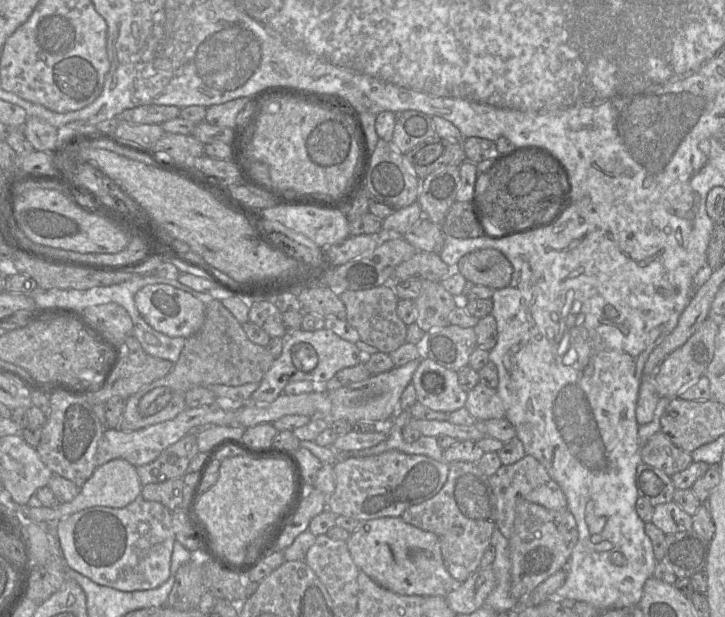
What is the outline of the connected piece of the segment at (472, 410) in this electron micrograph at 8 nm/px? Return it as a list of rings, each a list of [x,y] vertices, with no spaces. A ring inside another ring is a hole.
[[[480,382],[467,392],[464,407],[476,421],[505,417],[505,407],[497,390]]]

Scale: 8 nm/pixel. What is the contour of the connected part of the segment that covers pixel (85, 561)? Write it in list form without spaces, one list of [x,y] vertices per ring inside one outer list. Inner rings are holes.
[[[141,497],[123,508],[95,506],[60,520],[56,533],[67,567],[93,582],[121,591],[149,590],[167,580],[176,541],[171,511]]]

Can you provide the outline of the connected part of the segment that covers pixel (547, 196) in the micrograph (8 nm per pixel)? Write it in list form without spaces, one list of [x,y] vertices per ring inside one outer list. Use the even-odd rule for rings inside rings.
[[[515,149],[510,154],[499,155],[488,170],[478,173],[474,184],[472,204],[476,218],[480,219],[484,224],[491,224],[499,228],[511,229],[512,233],[517,233],[529,231],[552,223],[569,206],[570,190],[571,187],[566,170],[550,153],[542,149]]]

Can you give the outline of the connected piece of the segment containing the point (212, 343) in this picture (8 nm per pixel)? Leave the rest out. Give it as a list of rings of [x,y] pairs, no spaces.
[[[217,298],[206,305],[201,328],[186,338],[185,345],[173,369],[164,377],[142,387],[126,400],[120,429],[132,431],[175,418],[187,408],[186,393],[195,386],[223,384],[238,386],[260,383],[271,367],[274,357],[265,347],[251,342],[242,325]]]

